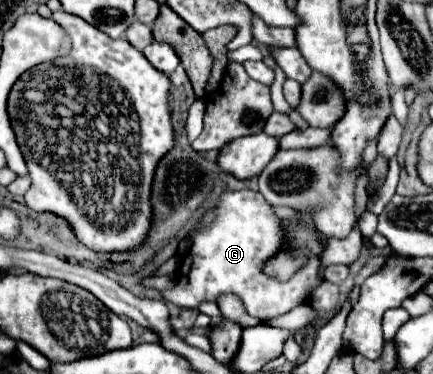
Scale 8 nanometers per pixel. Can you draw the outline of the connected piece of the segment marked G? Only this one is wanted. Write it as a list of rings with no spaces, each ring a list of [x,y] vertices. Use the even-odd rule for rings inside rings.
[[[238,190],[222,194],[218,208],[212,214],[208,210],[194,232],[194,244],[182,258],[178,270],[178,284],[172,290],[162,292],[162,298],[176,306],[198,310],[206,300],[216,302],[222,294],[236,294],[250,316],[266,322],[302,304],[322,282],[318,276],[320,258],[316,256],[308,258],[308,262],[286,282],[274,280],[264,272],[264,264],[286,250],[288,232],[260,192]]]

